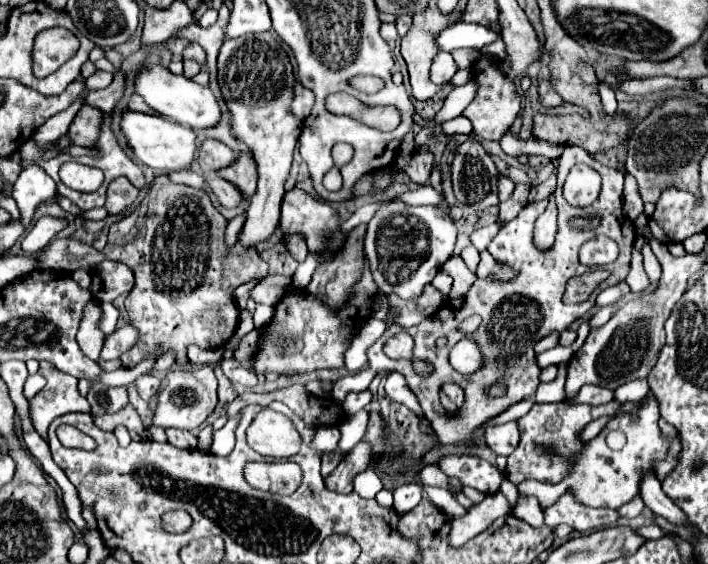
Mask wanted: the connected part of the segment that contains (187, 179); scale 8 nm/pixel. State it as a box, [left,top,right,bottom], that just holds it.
[169,170,205,188]

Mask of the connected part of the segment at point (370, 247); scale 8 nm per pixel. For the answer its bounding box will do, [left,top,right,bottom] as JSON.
[365,202,461,300]

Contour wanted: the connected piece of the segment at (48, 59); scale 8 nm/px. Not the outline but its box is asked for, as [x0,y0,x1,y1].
[33,28,79,78]

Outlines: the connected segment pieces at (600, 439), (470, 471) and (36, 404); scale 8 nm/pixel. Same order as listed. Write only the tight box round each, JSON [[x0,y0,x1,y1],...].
[[519,394,667,510],[437,456,503,494],[29,360,89,442]]

